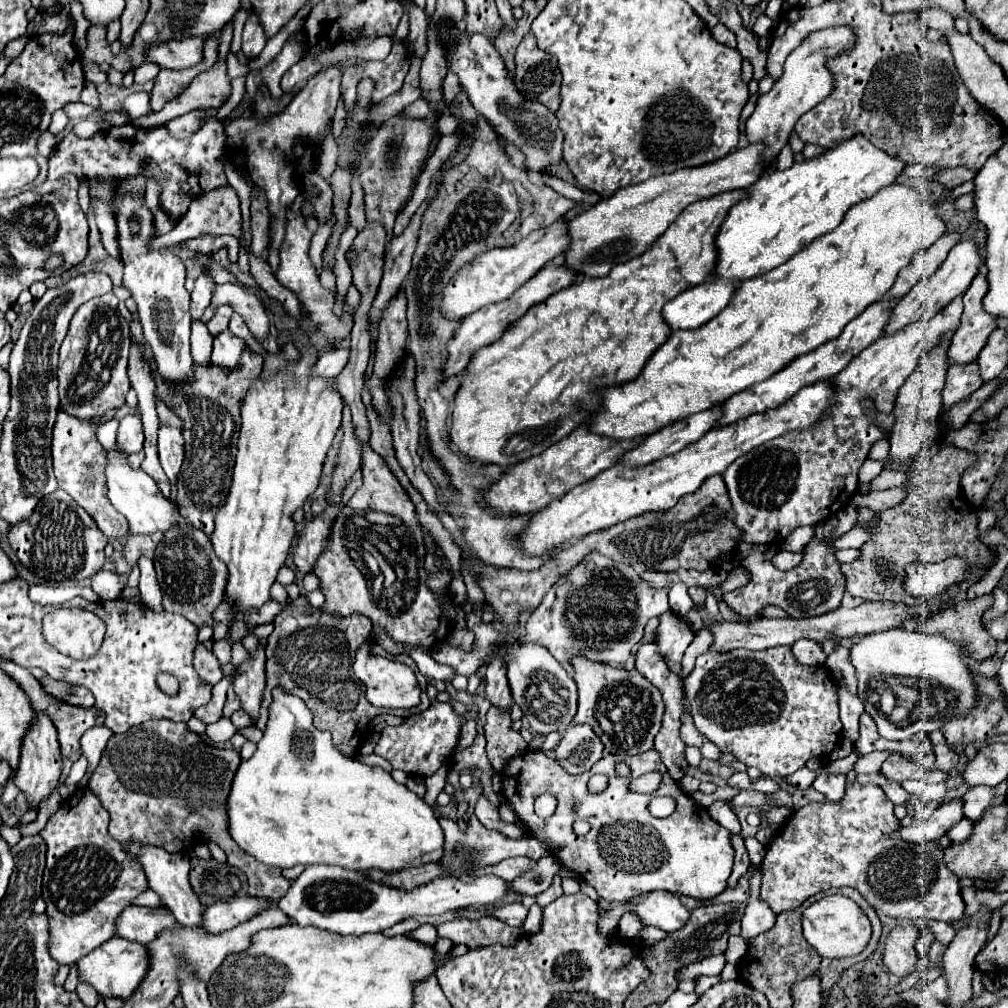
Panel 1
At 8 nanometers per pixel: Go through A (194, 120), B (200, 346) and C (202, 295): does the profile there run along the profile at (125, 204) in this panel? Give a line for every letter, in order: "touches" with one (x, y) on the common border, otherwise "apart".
A: apart
B: touches (189, 341)
C: touches (189, 306)

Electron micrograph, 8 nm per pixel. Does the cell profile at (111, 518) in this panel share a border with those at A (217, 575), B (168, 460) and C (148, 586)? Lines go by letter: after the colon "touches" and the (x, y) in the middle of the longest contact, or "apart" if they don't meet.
A: apart
B: apart
C: apart

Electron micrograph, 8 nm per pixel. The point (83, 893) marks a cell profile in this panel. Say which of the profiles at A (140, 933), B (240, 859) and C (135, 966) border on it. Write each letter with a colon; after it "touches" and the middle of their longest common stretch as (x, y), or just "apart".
A: touches (116, 919)
B: touches (106, 812)
C: touches (95, 948)

